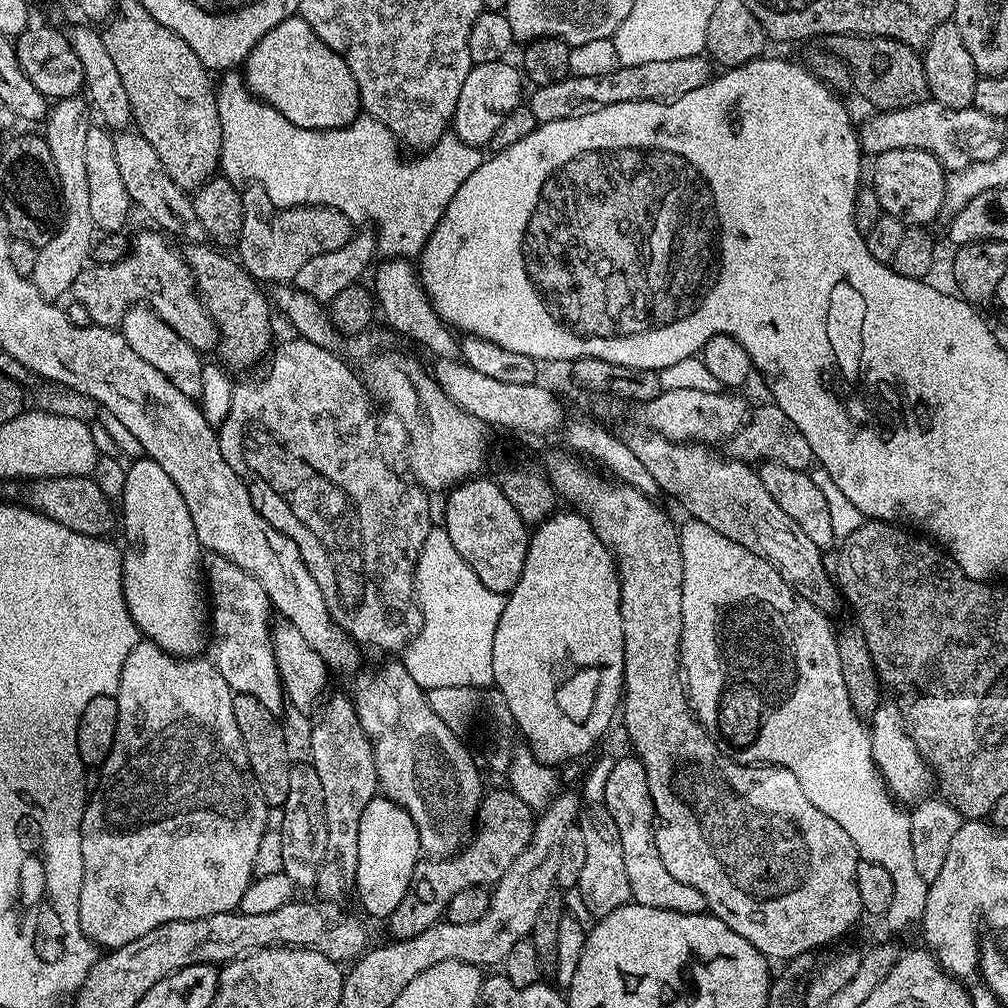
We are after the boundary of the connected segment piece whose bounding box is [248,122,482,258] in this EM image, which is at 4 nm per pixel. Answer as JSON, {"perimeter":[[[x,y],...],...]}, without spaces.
{"perimeter":[[[357,122],[347,128],[328,128],[325,132],[319,132],[313,128],[299,128],[294,126],[296,132],[296,144],[276,144],[276,154],[274,154],[274,164],[264,164],[264,162],[256,162],[254,168],[248,174],[248,182],[259,186],[262,190],[266,190],[266,194],[270,198],[270,202],[274,202],[279,208],[302,208],[311,206],[313,208],[331,208],[334,212],[340,212],[344,216],[349,216],[353,222],[360,222],[360,220],[373,220],[375,231],[378,233],[378,252],[384,258],[416,258],[422,249],[428,243],[428,239],[436,232],[440,219],[444,217],[444,212],[450,207],[452,199],[456,194],[462,191],[467,185],[468,179],[476,175],[476,169],[481,167],[482,154],[479,147],[469,147],[463,141],[457,138],[451,140],[437,139],[431,145],[432,148],[425,156],[420,156],[417,160],[403,160],[400,157],[400,148],[396,145],[396,140],[393,129],[387,123],[376,122],[373,123],[373,128],[369,132],[364,132],[363,123]]]}

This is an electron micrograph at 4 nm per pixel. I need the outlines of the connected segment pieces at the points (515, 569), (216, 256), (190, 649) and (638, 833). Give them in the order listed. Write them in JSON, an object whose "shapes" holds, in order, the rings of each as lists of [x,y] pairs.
{"shapes":[[[[473,478],[456,485],[447,493],[448,509],[444,512],[443,527],[450,534],[450,542],[462,558],[482,578],[482,586],[507,594],[518,586],[526,566],[530,539],[529,525],[514,510],[503,487],[492,480]]],[[[200,242],[189,243],[192,245],[185,250],[184,256],[182,252],[182,260],[194,277],[194,288],[204,304],[204,309],[208,311],[208,316],[216,323],[216,329],[220,332],[219,359],[232,370],[252,368],[256,360],[262,359],[264,355],[267,357],[273,347],[271,324],[272,312],[274,316],[273,301],[269,293],[267,296],[260,289],[263,288],[261,281],[255,280],[239,259],[232,257],[231,260],[219,247],[211,246],[209,243],[196,243]]],[[[143,458],[144,460],[136,460],[133,464],[127,465],[128,473],[126,474],[126,486],[124,487],[124,495],[122,497],[122,505],[124,504],[124,524],[128,529],[125,530],[124,536],[128,539],[128,549],[123,549],[124,557],[124,597],[126,598],[126,606],[130,610],[130,618],[134,618],[134,622],[140,627],[141,637],[153,640],[164,652],[169,652],[171,656],[177,658],[192,658],[200,652],[204,647],[210,644],[210,604],[206,599],[206,580],[202,575],[202,564],[200,568],[200,555],[202,549],[200,539],[194,530],[194,522],[190,516],[190,510],[186,504],[186,498],[182,496],[176,483],[170,478],[170,474],[166,474],[166,470],[162,470],[162,466],[158,466],[158,462],[151,458]]],[[[635,755],[617,759],[609,767],[603,803],[618,826],[622,848],[626,858],[626,874],[630,878],[632,900],[642,906],[654,906],[658,910],[674,910],[678,914],[701,915],[708,908],[706,898],[694,886],[678,882],[666,866],[656,845],[656,807],[652,801],[650,782],[646,778],[644,764]]]]}

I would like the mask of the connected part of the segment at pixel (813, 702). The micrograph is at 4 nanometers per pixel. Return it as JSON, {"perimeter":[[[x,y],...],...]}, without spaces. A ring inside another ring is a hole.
{"perimeter":[[[695,518],[685,519],[685,524],[679,525],[682,548],[682,630],[680,631],[680,667],[683,679],[686,681],[688,703],[697,720],[704,725],[704,731],[720,745],[723,752],[728,753],[733,760],[741,764],[757,766],[775,766],[790,770],[798,782],[802,782],[802,791],[806,798],[822,810],[826,818],[834,818],[846,834],[854,842],[859,859],[869,860],[885,867],[890,872],[894,884],[893,902],[886,913],[888,924],[896,932],[904,932],[911,924],[919,925],[924,918],[924,907],[928,901],[929,881],[918,874],[914,863],[914,842],[910,842],[910,818],[908,812],[890,795],[884,787],[884,779],[876,769],[872,757],[872,741],[865,721],[854,714],[850,694],[846,694],[846,682],[842,678],[842,662],[838,659],[836,632],[827,615],[815,608],[809,600],[802,598],[782,578],[782,574],[771,562],[759,552],[752,551],[745,544],[739,544],[726,532],[719,532],[713,524]]]}

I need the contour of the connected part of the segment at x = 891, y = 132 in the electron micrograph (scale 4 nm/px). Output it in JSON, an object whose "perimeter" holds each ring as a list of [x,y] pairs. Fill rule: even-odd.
{"perimeter":[[[928,98],[905,108],[877,111],[864,125],[859,125],[860,147],[865,153],[879,154],[886,150],[926,150],[948,166],[963,166],[980,152],[991,140],[1000,136],[1001,121],[978,107],[947,108]]]}

